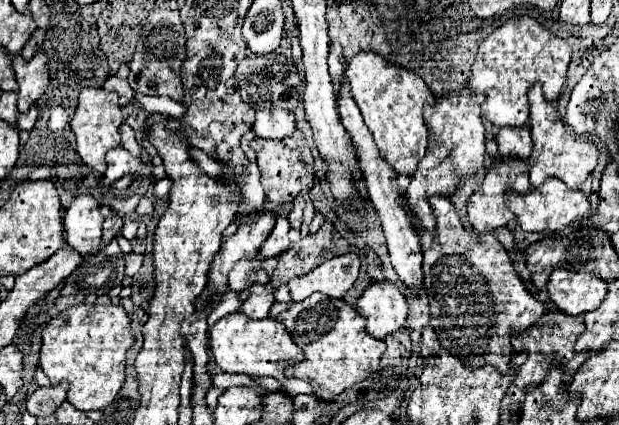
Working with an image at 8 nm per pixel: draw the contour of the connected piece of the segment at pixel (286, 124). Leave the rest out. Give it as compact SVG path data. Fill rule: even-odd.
M273 109L273 111L257 111L253 131L257 137L267 139L285 139L295 131L295 115L293 111Z

